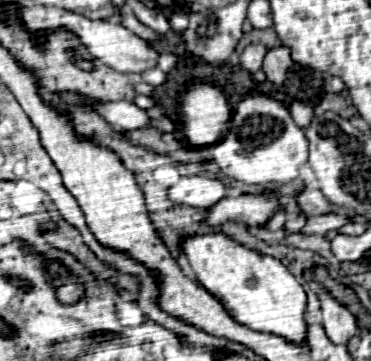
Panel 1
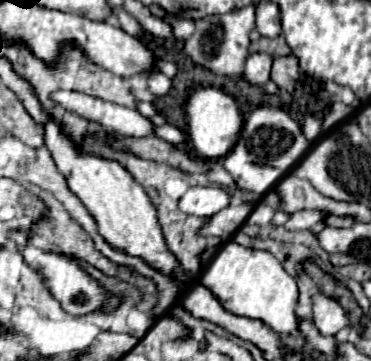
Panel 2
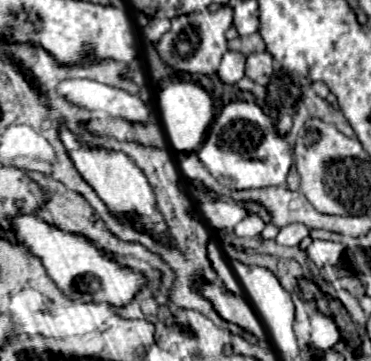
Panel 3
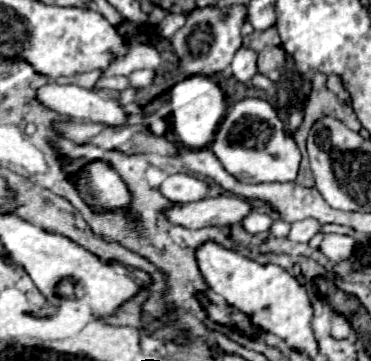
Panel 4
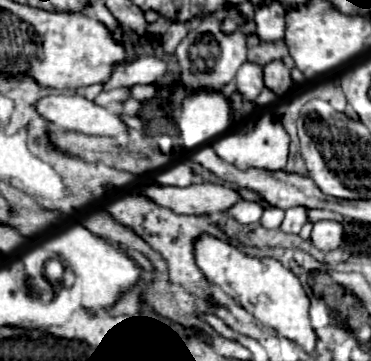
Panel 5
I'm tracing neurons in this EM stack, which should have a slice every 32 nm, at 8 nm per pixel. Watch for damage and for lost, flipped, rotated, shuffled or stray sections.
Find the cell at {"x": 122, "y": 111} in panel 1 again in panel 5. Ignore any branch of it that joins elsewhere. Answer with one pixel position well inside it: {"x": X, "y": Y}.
{"x": 73, "y": 114}

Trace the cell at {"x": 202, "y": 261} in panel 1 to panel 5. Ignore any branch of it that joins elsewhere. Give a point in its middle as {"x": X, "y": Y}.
{"x": 268, "y": 292}

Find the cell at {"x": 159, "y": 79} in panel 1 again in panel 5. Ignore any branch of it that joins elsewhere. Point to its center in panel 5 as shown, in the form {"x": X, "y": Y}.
{"x": 140, "y": 93}

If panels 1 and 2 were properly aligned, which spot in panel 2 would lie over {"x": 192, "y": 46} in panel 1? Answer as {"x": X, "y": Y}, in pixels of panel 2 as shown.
{"x": 200, "y": 53}

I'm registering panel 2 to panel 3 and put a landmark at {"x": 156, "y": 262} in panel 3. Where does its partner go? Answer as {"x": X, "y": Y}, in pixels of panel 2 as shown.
{"x": 149, "y": 278}

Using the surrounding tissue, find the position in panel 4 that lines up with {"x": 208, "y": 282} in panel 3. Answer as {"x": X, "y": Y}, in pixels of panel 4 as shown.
{"x": 193, "y": 287}

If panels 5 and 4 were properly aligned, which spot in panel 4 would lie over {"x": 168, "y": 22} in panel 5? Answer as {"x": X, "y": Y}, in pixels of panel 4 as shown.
{"x": 162, "y": 12}

